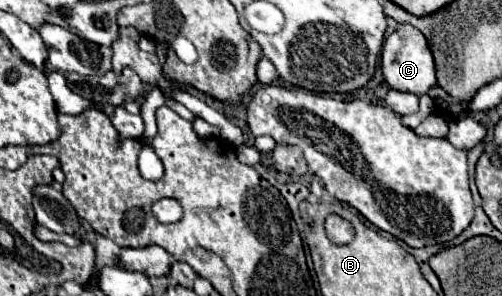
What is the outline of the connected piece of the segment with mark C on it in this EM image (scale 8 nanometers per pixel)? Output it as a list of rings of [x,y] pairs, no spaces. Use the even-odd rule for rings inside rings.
[[[401,25],[397,31],[387,35],[381,51],[381,67],[383,79],[391,89],[407,91],[413,95],[425,95],[429,87],[435,85],[435,65],[427,39],[411,25]]]

